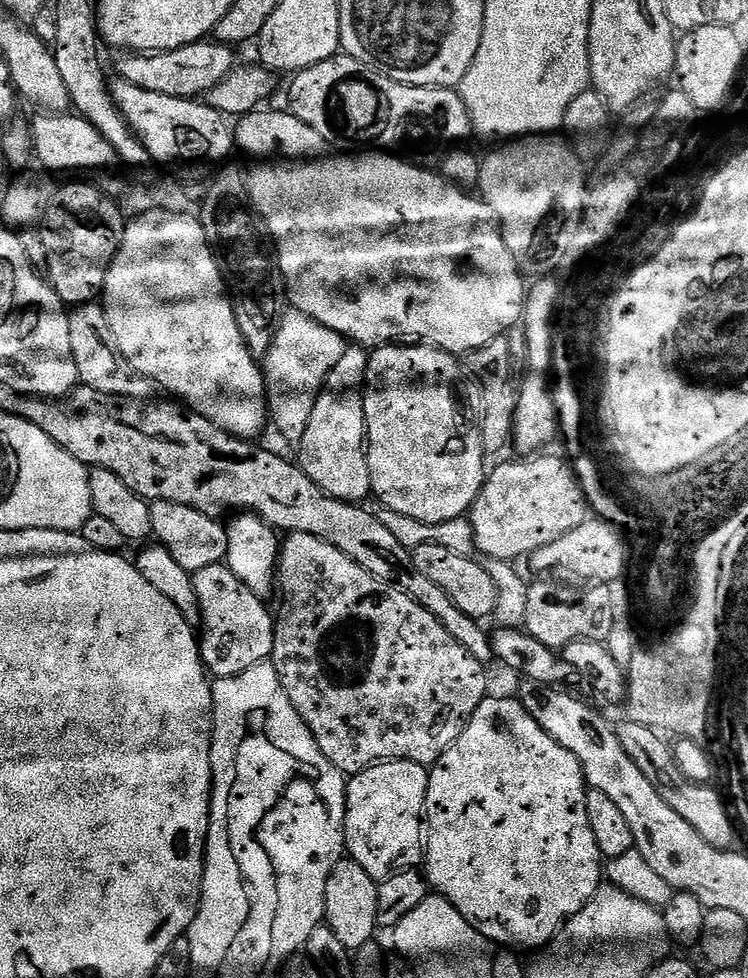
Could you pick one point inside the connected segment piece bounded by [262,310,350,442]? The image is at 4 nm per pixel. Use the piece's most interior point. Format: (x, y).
(303, 352)

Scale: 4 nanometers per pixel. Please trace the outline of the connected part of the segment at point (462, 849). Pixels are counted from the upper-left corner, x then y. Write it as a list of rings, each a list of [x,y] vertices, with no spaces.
[[[495,694],[489,695],[478,706],[478,710],[474,710],[472,720],[462,730],[462,734],[447,748],[436,763],[431,765],[428,773],[428,793],[426,794],[426,802],[424,803],[424,811],[426,813],[426,847],[424,850],[424,859],[422,861],[422,871],[430,885],[431,891],[437,896],[444,896],[453,906],[454,910],[458,910],[458,914],[462,914],[462,918],[466,918],[466,922],[470,922],[470,926],[474,926],[474,930],[481,932],[488,940],[493,940],[509,950],[517,950],[516,948],[540,948],[552,943],[556,938],[556,933],[568,923],[571,916],[576,916],[584,907],[594,898],[596,891],[602,887],[602,857],[598,850],[598,842],[594,842],[594,830],[590,830],[590,818],[586,818],[586,794],[588,788],[584,782],[584,771],[578,762],[578,758],[574,758],[574,754],[570,754],[570,750],[566,750],[558,742],[554,742],[554,738],[550,738],[550,734],[546,734],[546,730],[538,722],[534,722],[534,718],[525,710],[523,703],[519,699],[499,700]]]

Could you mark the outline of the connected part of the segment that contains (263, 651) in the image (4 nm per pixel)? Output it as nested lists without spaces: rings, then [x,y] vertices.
[[[227,563],[198,570],[192,581],[200,607],[200,659],[203,660],[205,669],[213,677],[230,678],[250,670],[250,666],[265,663],[272,655],[276,637],[276,621],[273,613],[268,613],[268,608],[264,605],[267,603],[256,596],[250,586],[242,583],[228,569]]]

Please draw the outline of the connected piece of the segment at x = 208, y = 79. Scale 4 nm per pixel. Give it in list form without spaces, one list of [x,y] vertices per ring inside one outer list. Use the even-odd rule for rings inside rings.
[[[201,42],[187,44],[178,50],[165,52],[125,52],[121,51],[116,60],[115,75],[126,82],[134,82],[134,86],[142,86],[142,90],[154,90],[154,94],[166,94],[170,98],[191,100],[203,97],[211,88],[218,86],[222,78],[226,78],[237,67],[238,61],[231,47],[219,42]]]

